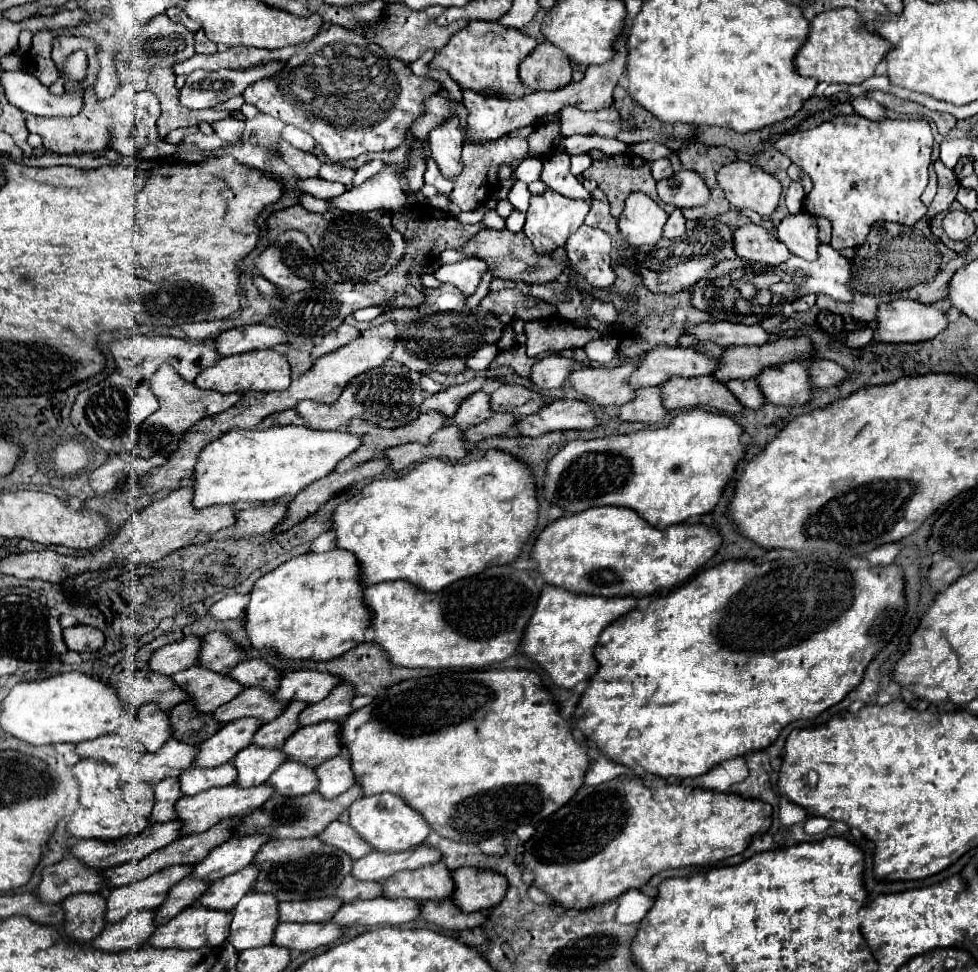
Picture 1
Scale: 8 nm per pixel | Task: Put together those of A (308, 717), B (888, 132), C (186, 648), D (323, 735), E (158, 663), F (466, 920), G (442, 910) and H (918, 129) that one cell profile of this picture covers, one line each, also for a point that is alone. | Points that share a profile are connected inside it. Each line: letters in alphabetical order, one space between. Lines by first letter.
A
B H
C E
D
F G

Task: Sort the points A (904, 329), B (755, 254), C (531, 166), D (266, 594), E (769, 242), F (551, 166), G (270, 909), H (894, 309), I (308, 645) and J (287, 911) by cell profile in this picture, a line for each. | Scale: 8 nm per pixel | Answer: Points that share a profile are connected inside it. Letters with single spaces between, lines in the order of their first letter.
A H
B E
C
D I
F
G
J

